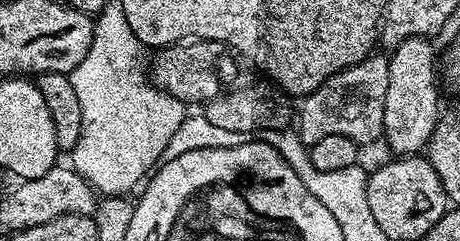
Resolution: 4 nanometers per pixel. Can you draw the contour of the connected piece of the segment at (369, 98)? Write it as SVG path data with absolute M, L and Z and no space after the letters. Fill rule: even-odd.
M382 56L364 58L359 64L331 76L315 92L304 95L299 104L299 133L306 147L327 136L347 136L358 144L373 142L385 133L383 104L387 100L387 72L389 59Z

